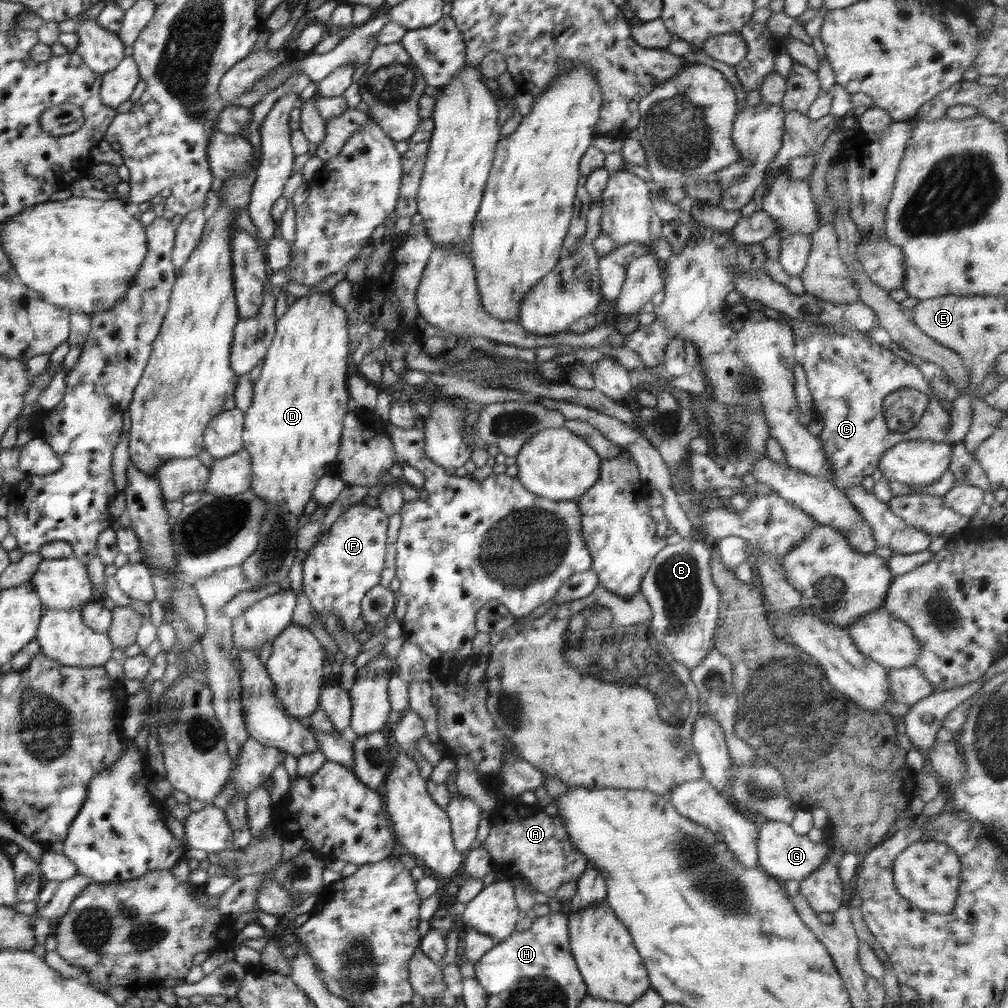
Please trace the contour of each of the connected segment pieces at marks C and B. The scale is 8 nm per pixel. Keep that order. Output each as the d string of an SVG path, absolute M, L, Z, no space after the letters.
M837 327L837 331L840 335L833 335L826 330L819 330L816 334L804 338L804 340L798 340L796 346L794 346L794 356L795 362L802 365L804 372L806 372L806 378L808 379L808 389L812 393L812 398L814 399L816 416L811 417L811 422L823 422L824 429L822 433L818 436L823 445L823 450L827 454L827 458L833 462L832 466L832 476L828 480L832 480L834 486L842 491L848 490L850 485L862 485L862 480L871 475L876 469L879 468L880 460L884 457L884 454L890 450L890 448L895 448L900 442L908 440L917 441L932 441L932 442L945 442L948 428L950 427L951 415L949 411L946 411L941 406L941 402L935 400L932 393L931 384L926 379L926 377L920 372L917 364L912 364L912 362L905 361L904 359L896 356L890 349L884 347L882 344L874 342L870 337L859 332L858 330L851 330L846 327Z
M701 535L694 536L694 540L682 540L677 544L666 545L655 556L648 572L640 584L641 593L649 602L652 611L652 638L659 640L669 650L675 662L681 663L692 671L698 667L716 642L716 626L718 626L718 608L720 608L720 589L711 577L710 559L712 542Z

